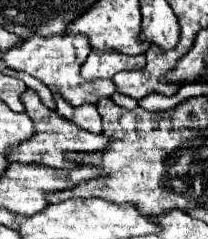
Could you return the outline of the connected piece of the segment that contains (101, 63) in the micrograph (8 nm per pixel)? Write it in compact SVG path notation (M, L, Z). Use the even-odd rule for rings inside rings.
M92 50L88 60L82 66L82 76L88 80L96 78L112 78L120 70L140 70L144 68L146 58L144 54L128 56L120 52L96 52Z

